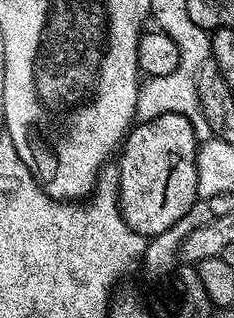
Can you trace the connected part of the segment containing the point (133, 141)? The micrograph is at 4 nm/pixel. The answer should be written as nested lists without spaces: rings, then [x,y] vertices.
[[[177,113],[136,122],[127,132],[117,162],[119,211],[134,231],[152,237],[172,229],[189,213],[199,193],[195,160],[199,145],[193,125]]]

